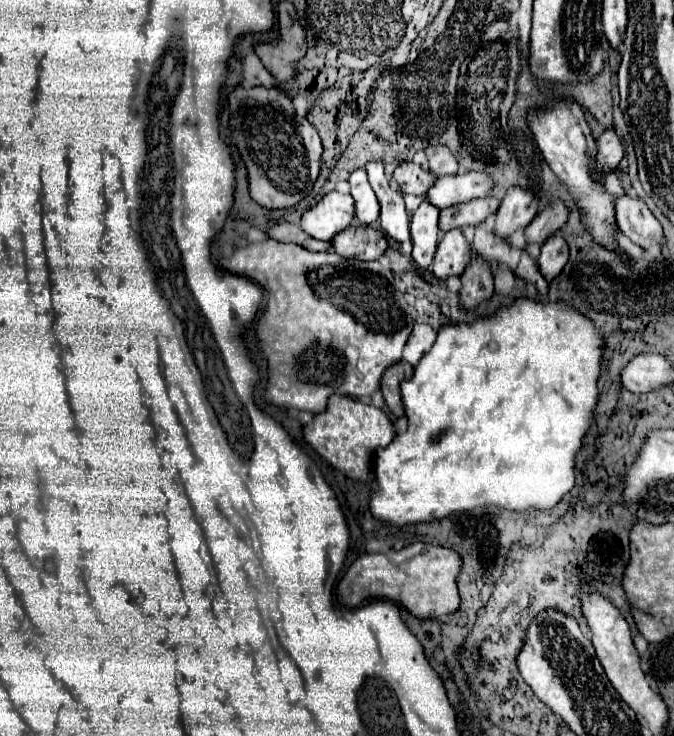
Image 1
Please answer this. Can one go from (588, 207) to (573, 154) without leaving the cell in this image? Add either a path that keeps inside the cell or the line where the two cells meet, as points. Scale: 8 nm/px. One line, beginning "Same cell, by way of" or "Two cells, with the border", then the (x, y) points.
Same cell, by way of (582, 180)

